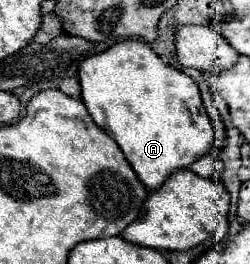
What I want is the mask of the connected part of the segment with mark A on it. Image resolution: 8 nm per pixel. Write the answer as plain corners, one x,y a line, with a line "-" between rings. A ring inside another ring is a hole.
123,40
99,54
87,56
79,64
79,84
83,104
87,106
93,122
119,144
127,162
149,190
159,188
159,184
163,184
175,170
189,168
197,158
215,148
213,126
205,106
201,104
197,84
185,72
163,64
147,42

